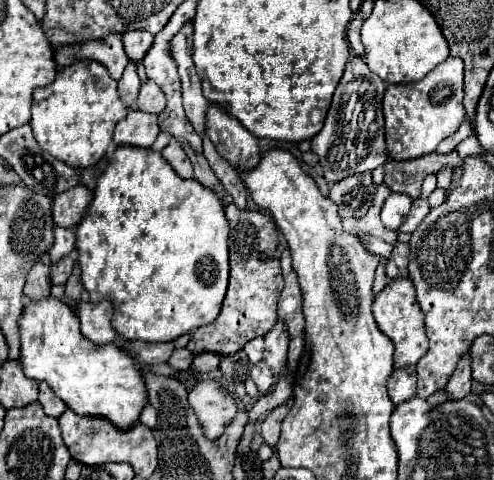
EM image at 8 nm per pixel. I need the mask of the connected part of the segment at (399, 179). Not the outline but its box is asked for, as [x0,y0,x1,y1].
[384,150,462,198]

